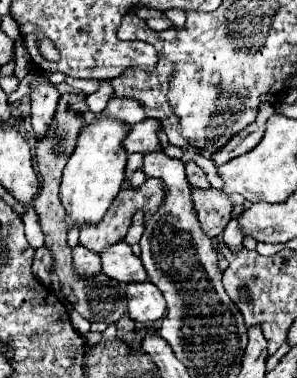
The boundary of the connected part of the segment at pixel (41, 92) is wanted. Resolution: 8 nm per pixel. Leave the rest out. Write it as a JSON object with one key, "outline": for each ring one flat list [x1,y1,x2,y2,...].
{"outline":[[43,78,33,82,33,86,31,86,31,122,33,122,35,136,39,140,47,136,47,132,55,120,59,98,61,98,61,94,57,92,57,88,53,84,45,82]]}

